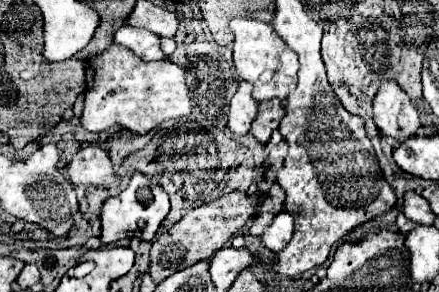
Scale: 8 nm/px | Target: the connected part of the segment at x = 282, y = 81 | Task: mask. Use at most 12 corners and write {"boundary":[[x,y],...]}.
{"boundary":[[236,17],[234,67],[254,99],[286,99],[296,53],[272,25]]}

